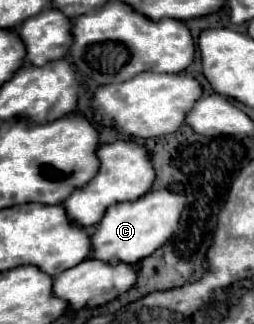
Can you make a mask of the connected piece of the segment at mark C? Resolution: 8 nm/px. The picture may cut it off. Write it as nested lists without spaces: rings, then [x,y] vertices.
[[[175,187],[173,191],[167,189],[149,191],[147,195],[139,197],[133,203],[111,205],[91,235],[91,257],[111,265],[139,263],[141,259],[155,253],[177,231],[183,203],[185,203],[183,189]]]

